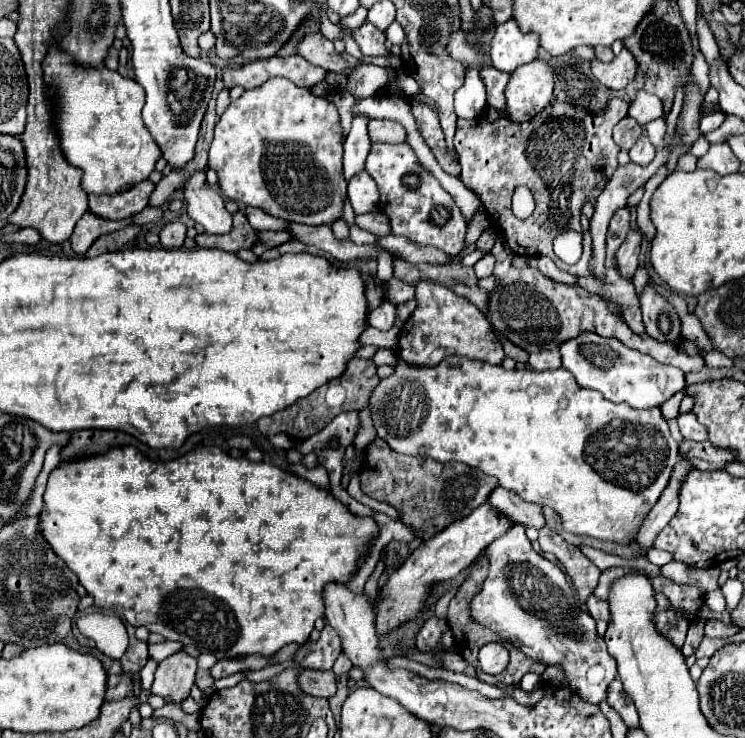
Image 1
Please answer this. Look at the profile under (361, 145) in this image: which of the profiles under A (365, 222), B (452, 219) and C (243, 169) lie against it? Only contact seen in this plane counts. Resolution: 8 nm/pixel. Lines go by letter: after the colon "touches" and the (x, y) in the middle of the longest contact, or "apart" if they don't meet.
A: apart
B: touches (367, 155)
C: touches (342, 161)

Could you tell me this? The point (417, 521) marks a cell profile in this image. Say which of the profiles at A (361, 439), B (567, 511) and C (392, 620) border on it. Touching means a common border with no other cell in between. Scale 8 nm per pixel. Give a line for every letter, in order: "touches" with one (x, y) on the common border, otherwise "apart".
A: touches (369, 443)
B: touches (438, 460)
C: touches (453, 521)

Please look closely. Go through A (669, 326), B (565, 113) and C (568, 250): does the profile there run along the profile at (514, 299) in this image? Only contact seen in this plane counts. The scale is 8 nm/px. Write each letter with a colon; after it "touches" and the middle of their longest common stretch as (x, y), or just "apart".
A: touches (658, 340)
B: touches (506, 246)
C: apart

